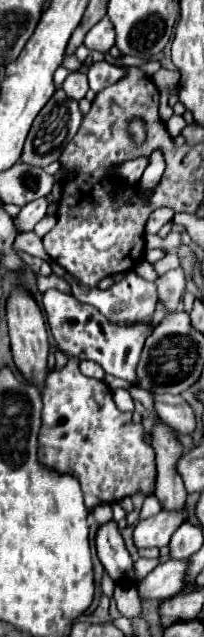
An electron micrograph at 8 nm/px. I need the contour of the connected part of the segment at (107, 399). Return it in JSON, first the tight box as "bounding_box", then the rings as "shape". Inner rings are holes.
{"bounding_box":[40,356,156,510],"shape":[[[68,356],[64,368],[46,376],[42,402],[40,462],[76,476],[82,484],[88,510],[96,504],[112,504],[138,490],[150,496],[156,478],[154,450],[144,444],[144,428],[132,422],[132,412],[118,410],[112,390],[104,380],[84,376],[80,372],[80,360]]]}

